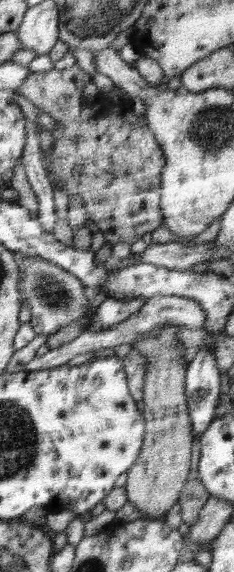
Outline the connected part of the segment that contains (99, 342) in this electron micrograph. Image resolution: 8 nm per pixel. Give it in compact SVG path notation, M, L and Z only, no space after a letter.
M178 295L170 296L152 296L145 299L145 304L135 313L130 315L125 321L122 321L104 331L90 331L78 335L72 342L68 342L59 348L50 350L47 354L40 357L34 357L23 367L24 372L36 371L40 369L50 369L56 366L67 364L74 356L95 352L100 349L112 349L118 345L130 344L140 333L146 333L162 324L182 325L189 329L202 329L202 324L206 320L206 313L202 305L196 299L181 297Z

